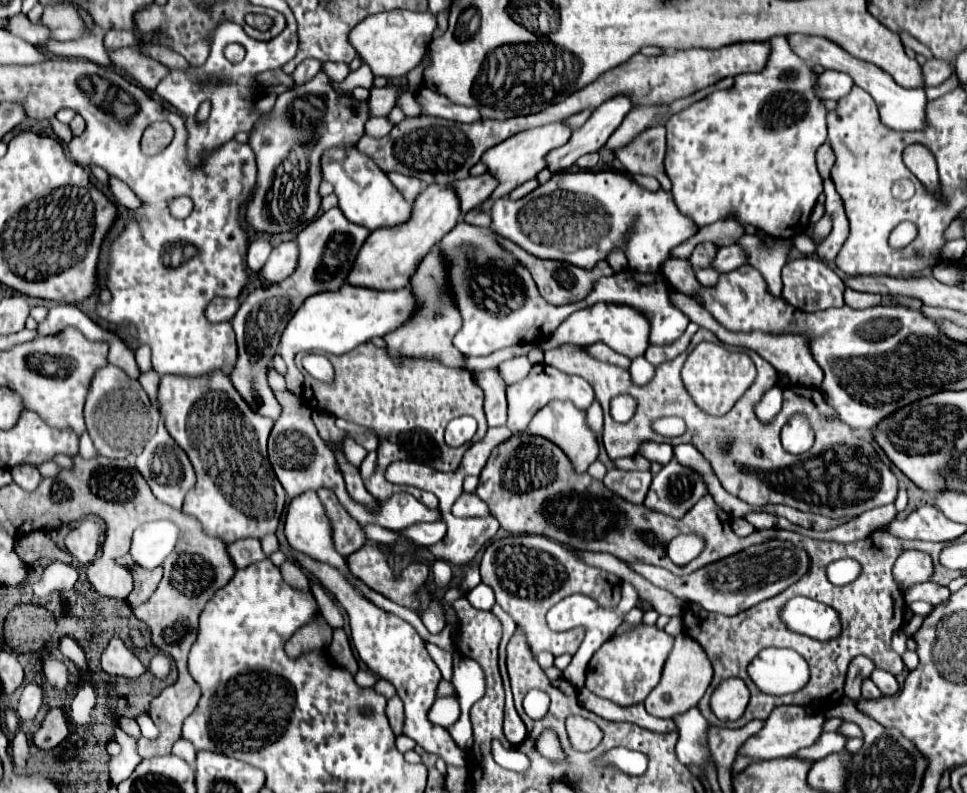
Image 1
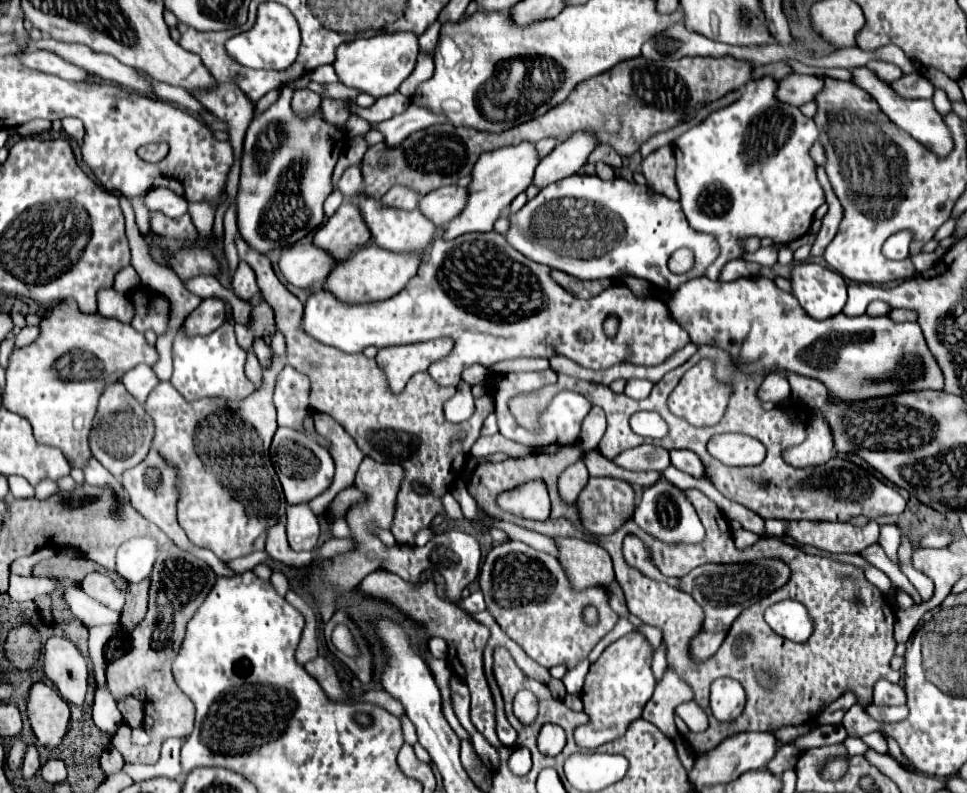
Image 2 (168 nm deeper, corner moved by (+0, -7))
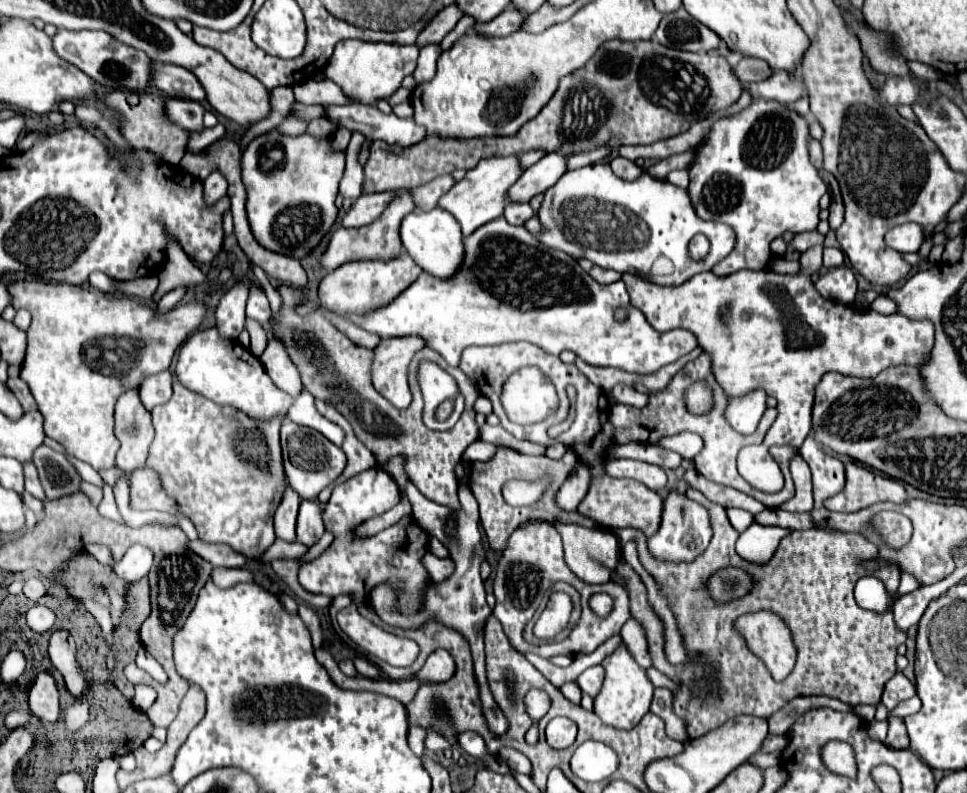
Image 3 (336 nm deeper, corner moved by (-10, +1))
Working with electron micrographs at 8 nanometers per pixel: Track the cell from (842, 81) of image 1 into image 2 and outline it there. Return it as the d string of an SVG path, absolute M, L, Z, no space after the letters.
M789 73L777 85L777 99L799 107L803 103L813 101L817 91L821 91L821 87L823 87L823 81L815 75Z

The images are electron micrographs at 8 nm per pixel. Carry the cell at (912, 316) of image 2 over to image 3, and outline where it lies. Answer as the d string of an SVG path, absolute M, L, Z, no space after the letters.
M879 295L869 307L873 307L875 311L881 311L881 313L895 313L895 311L899 311L897 303L891 297L887 297L887 295Z

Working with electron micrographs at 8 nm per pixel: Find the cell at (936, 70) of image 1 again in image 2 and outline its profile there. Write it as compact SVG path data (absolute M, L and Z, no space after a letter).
M921 73L903 75L901 79L893 81L893 85L889 85L889 87L893 87L893 91L899 93L899 97L905 97L905 99L931 99L933 97L933 91L935 91L935 87L929 83L929 79L925 79Z

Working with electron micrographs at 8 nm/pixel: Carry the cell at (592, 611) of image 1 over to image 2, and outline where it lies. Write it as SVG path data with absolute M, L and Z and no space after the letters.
M587 659L579 661L577 667L573 667L573 669L567 671L567 675L563 677L563 683L565 683L567 693L581 693L587 671L589 671L589 661L587 661Z

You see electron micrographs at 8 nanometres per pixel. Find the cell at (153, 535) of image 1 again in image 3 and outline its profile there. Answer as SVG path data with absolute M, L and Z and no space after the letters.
M135 543L127 549L123 559L113 565L113 569L121 579L135 583L149 573L151 563L153 563L153 551L141 543Z

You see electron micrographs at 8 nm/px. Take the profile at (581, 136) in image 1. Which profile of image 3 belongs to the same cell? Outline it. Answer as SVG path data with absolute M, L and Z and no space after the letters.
M553 151L531 165L523 173L523 177L519 177L519 181L509 189L511 201L529 201L533 195L545 193L567 171L567 159L569 155Z

